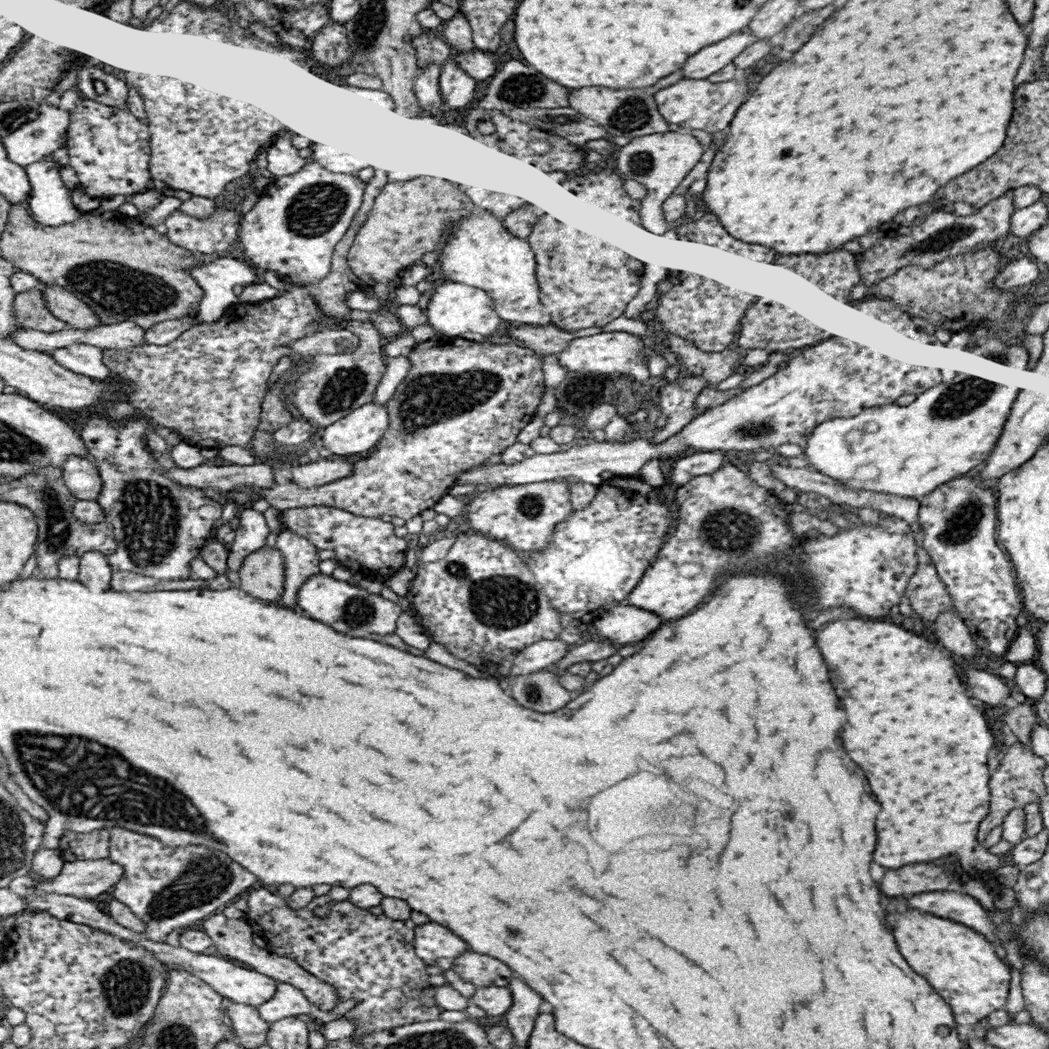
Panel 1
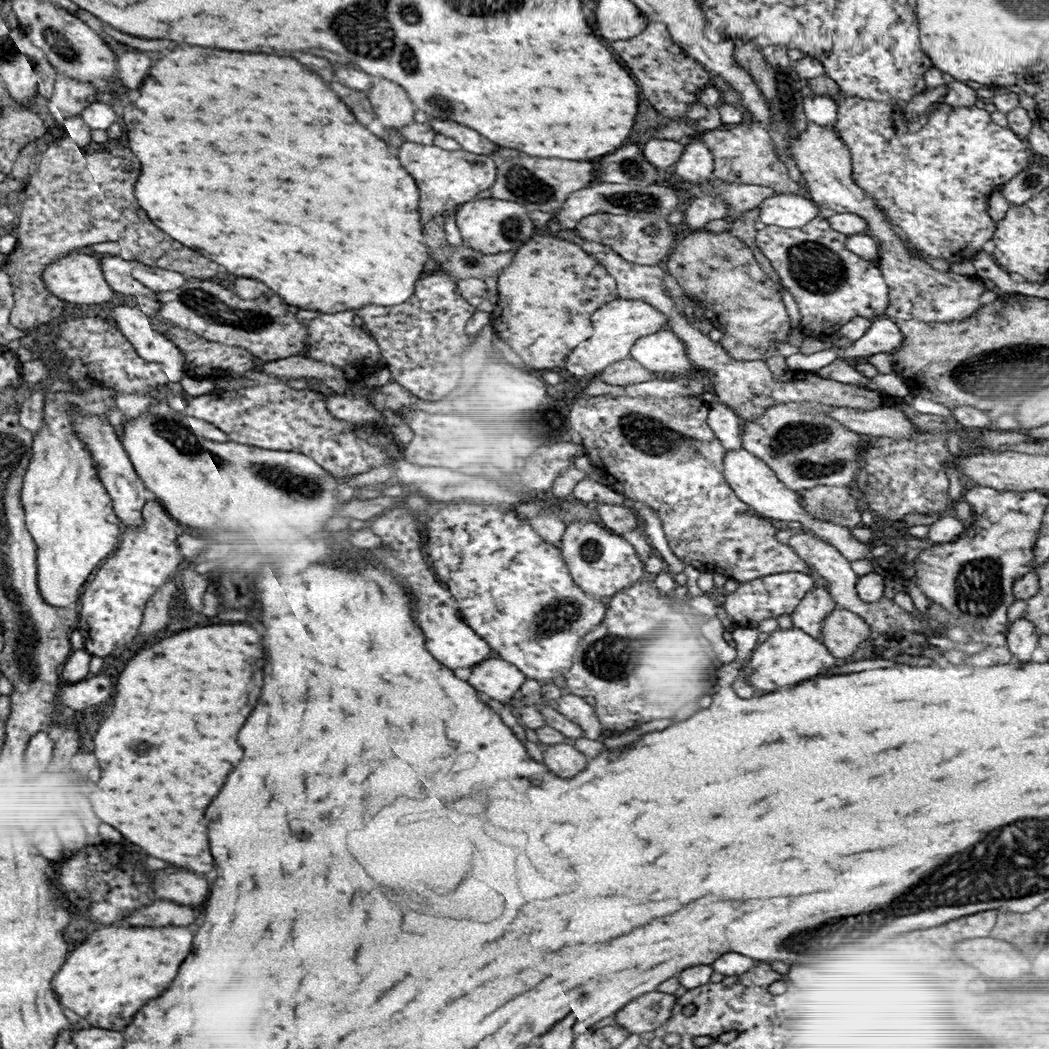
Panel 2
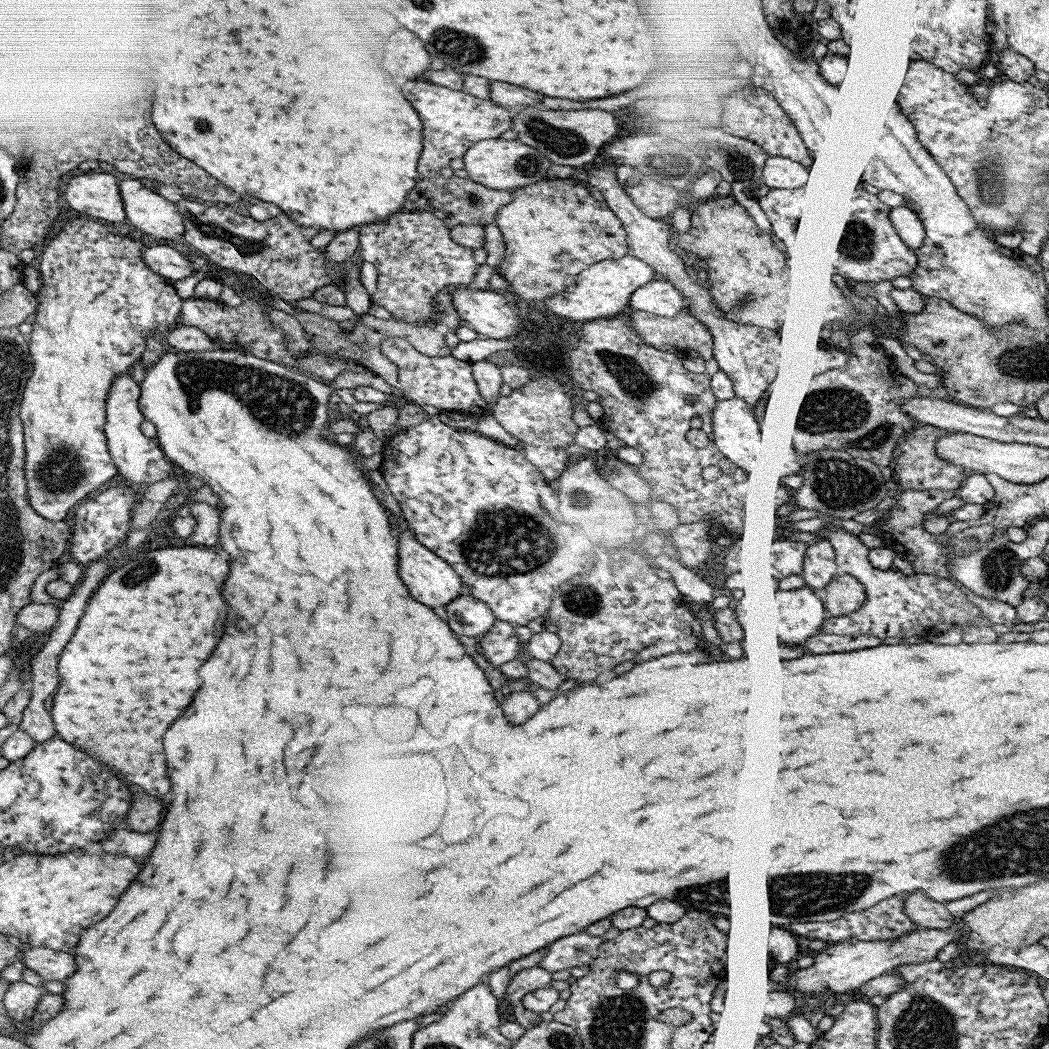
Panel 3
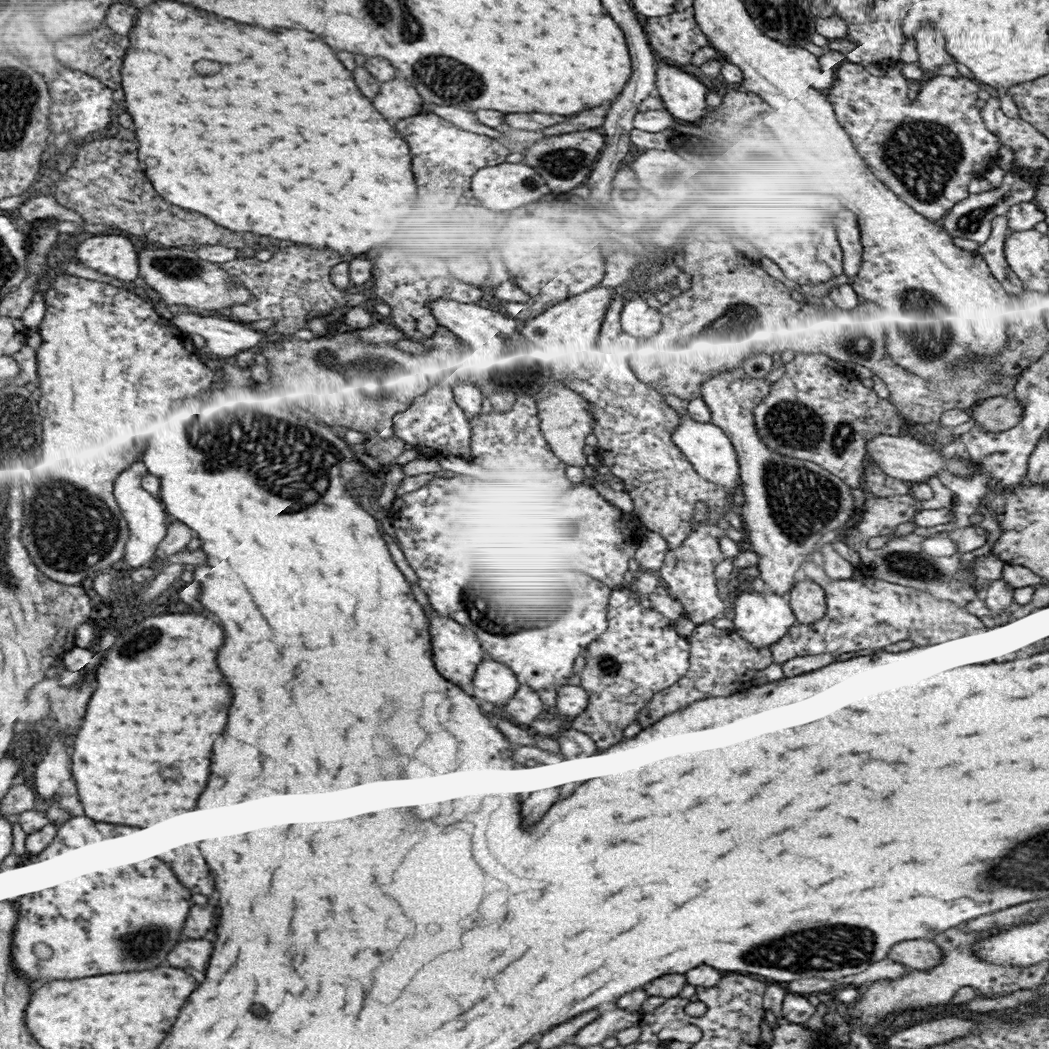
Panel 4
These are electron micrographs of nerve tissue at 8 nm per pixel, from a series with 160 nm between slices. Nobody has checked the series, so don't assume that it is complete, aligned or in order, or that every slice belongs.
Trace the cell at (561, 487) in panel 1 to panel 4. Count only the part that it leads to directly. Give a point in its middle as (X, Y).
(585, 531)

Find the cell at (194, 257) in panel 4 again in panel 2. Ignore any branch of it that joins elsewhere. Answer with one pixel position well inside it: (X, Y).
(122, 277)

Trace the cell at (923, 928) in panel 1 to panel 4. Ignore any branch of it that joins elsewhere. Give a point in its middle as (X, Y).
(123, 1017)

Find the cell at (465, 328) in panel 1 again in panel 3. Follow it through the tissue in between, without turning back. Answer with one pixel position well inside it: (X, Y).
(662, 299)

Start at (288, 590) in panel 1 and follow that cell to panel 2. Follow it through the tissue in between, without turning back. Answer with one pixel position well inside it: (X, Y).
(808, 615)

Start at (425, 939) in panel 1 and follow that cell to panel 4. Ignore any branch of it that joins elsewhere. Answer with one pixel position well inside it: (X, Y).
(607, 1026)

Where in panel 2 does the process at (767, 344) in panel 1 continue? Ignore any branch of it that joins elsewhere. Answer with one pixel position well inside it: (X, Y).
(334, 339)

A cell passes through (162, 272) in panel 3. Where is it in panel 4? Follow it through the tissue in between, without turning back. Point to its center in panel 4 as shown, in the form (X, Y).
(224, 338)

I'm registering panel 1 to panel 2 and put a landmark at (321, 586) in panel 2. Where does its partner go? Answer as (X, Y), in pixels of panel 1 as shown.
(795, 550)

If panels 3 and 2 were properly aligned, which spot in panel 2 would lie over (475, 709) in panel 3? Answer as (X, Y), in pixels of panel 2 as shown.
(519, 780)

